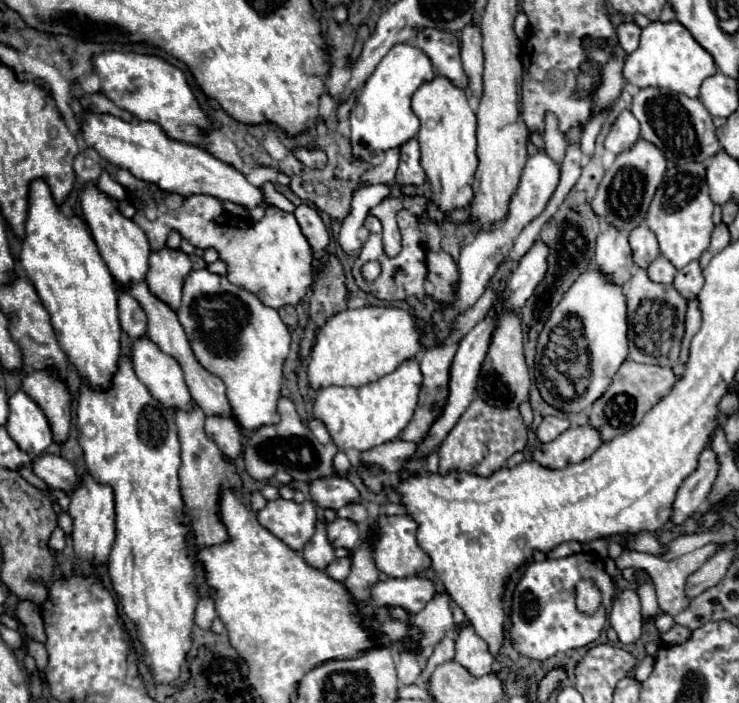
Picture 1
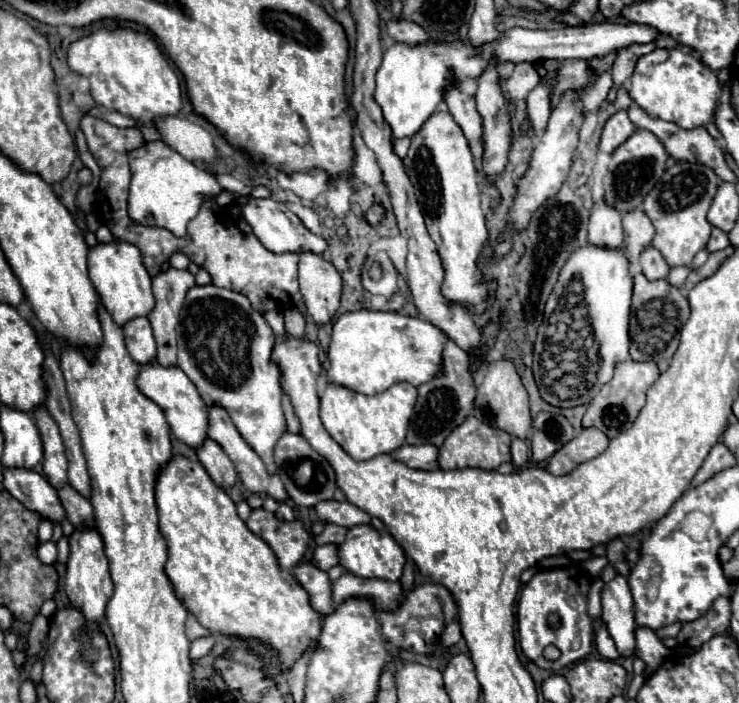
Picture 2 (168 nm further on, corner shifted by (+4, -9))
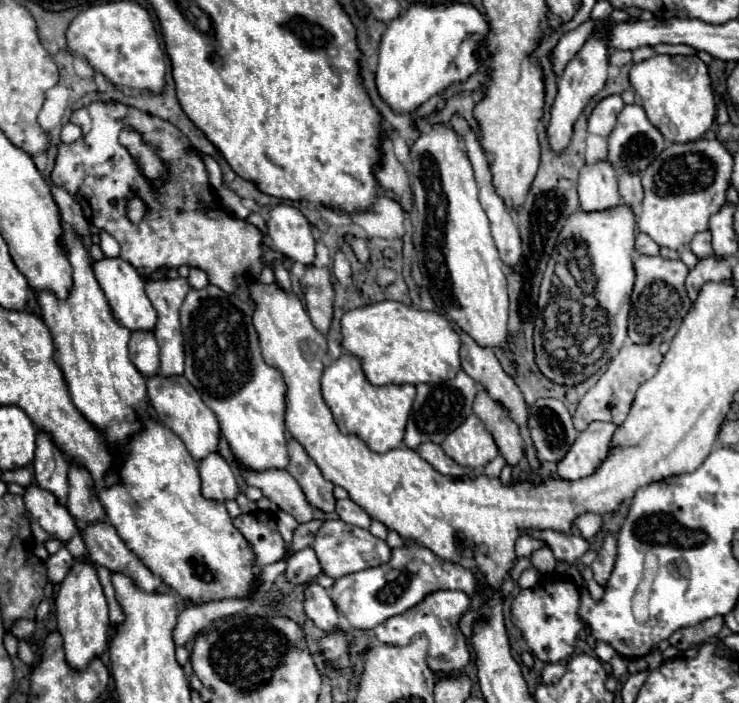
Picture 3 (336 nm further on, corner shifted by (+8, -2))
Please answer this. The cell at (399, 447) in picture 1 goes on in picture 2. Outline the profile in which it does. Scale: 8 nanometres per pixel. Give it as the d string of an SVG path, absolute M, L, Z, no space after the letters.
M404 444L398 450L390 454L394 460L404 462L408 468L416 470L436 470L436 458L438 458L438 448L432 444L422 444L422 446L410 446Z

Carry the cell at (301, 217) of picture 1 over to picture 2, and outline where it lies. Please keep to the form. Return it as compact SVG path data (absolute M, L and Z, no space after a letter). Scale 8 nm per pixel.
M300 254L300 292L316 324L328 322L340 306L342 280L338 270L320 254Z

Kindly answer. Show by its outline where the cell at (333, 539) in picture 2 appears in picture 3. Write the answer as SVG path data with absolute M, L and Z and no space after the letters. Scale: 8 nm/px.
M310 521L310 523L302 523L296 527L294 531L294 537L292 537L292 553L304 549L304 547L310 547L312 545L312 539L314 539L314 533L318 531L318 527L322 525L322 521Z

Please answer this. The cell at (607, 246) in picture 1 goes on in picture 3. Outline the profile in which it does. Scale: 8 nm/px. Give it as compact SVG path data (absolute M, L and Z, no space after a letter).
M608 159L586 163L578 177L580 207L584 211L602 211L622 203L618 193L618 175Z

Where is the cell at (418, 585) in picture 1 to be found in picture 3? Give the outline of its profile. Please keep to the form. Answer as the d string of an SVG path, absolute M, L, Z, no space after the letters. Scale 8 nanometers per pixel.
M436 591L436 593L428 595L416 607L408 609L406 613L394 615L388 621L380 623L374 629L374 633L376 633L378 641L388 643L388 645L410 645L414 635L422 633L428 639L428 667L436 675L448 675L448 673L452 673L452 667L450 667L450 661L448 661L448 653L456 645L458 621L470 609L470 605L472 605L470 597L464 591Z

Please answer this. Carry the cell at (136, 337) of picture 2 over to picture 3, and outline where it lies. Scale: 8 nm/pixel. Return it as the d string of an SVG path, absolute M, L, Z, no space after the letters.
M146 331L132 333L132 337L130 337L130 361L136 365L136 369L144 377L158 375L160 359L158 359L158 345L156 345L152 333L146 333Z

